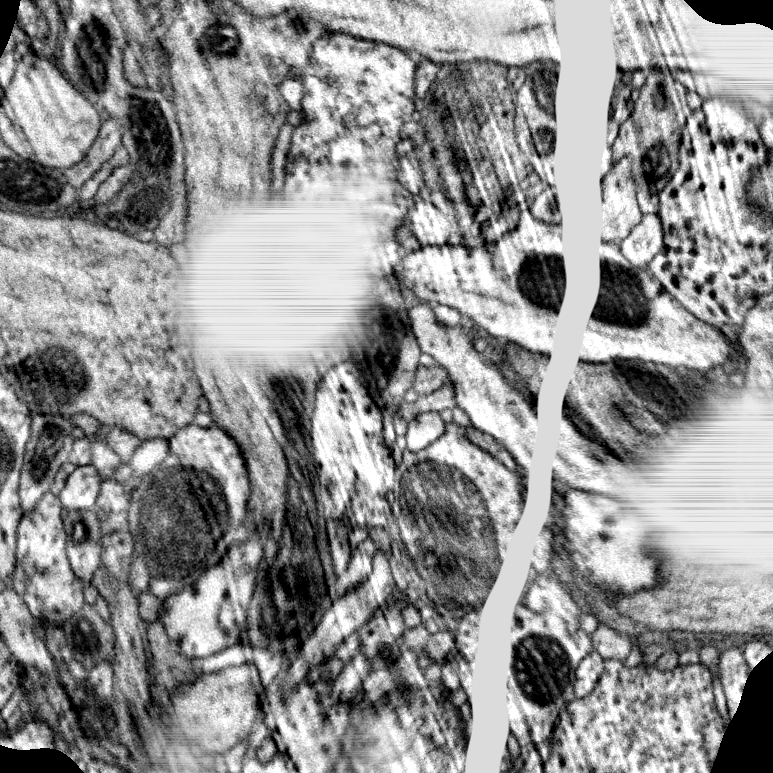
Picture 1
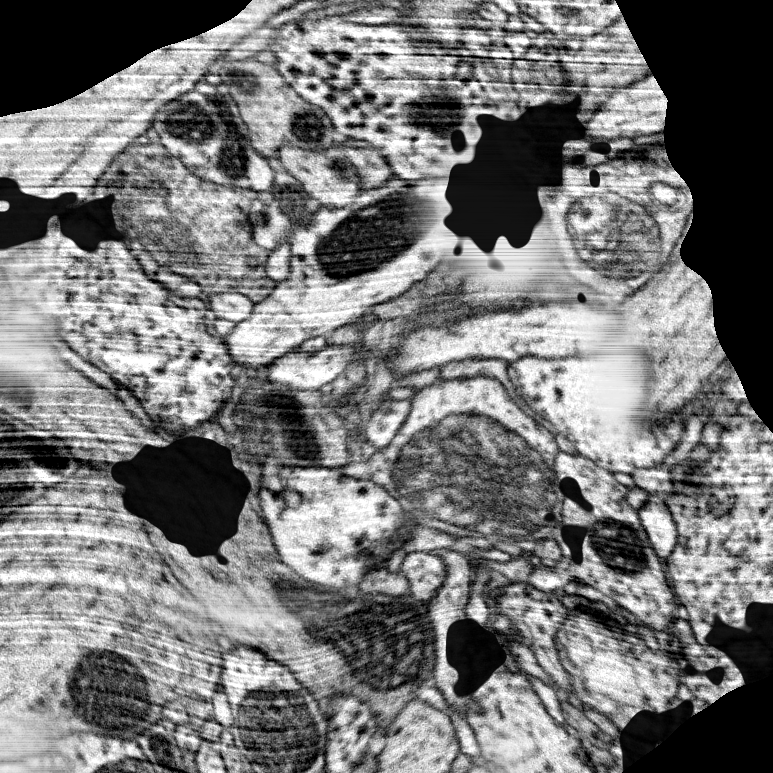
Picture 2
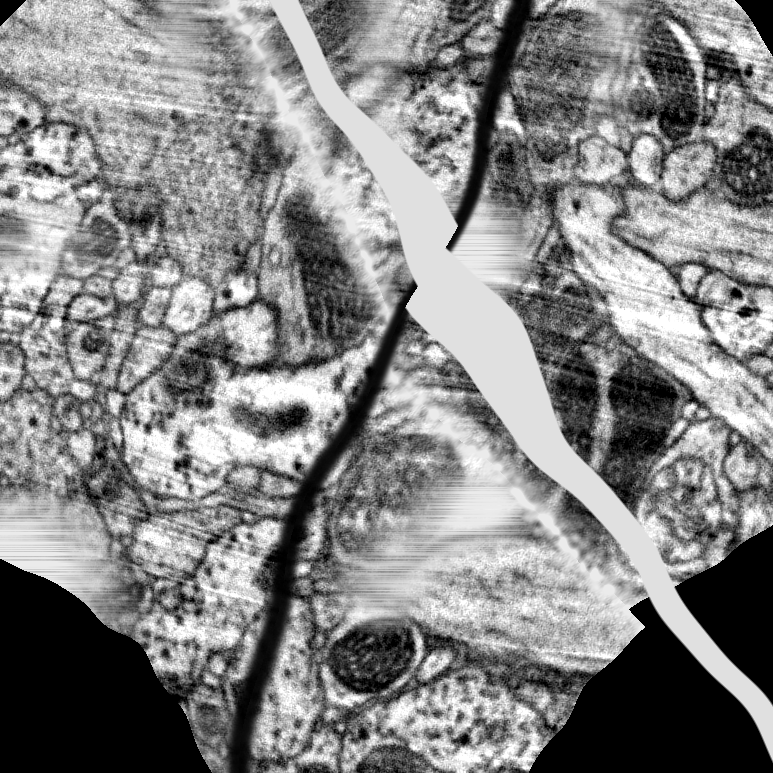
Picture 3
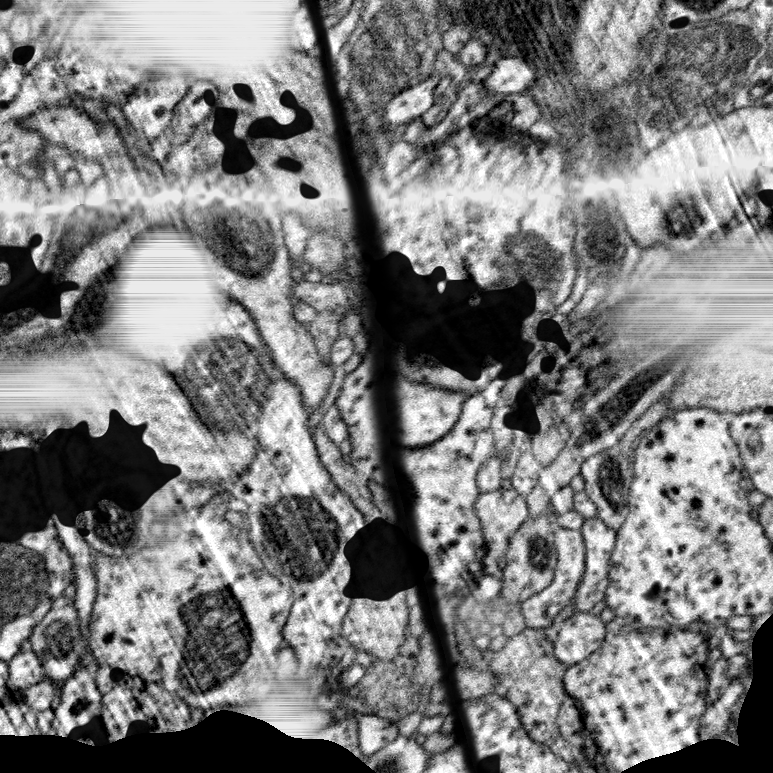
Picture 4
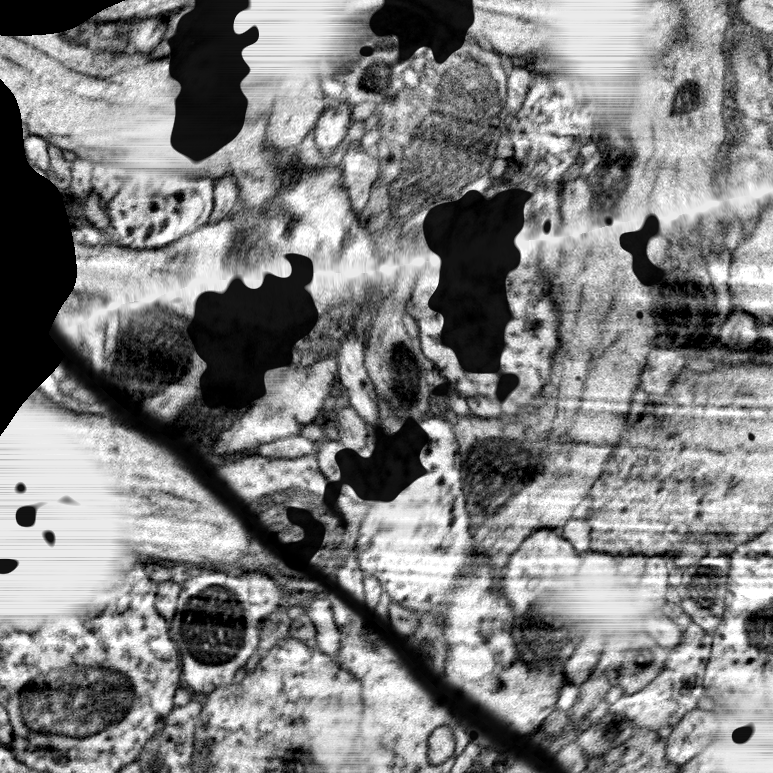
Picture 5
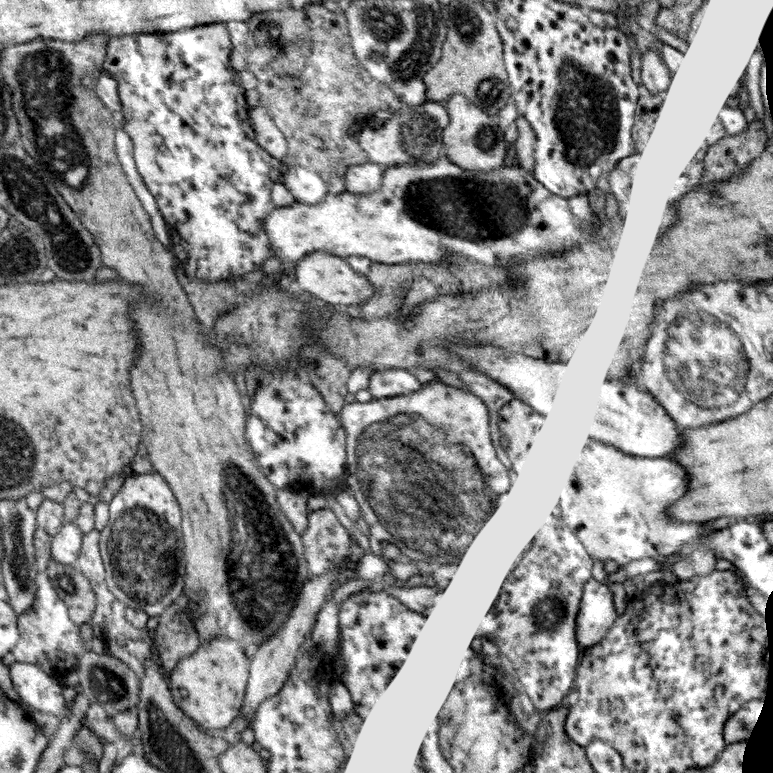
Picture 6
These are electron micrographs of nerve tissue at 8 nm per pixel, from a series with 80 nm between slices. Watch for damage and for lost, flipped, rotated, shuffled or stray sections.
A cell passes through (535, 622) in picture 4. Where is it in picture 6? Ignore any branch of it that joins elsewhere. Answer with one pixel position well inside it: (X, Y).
(67, 546)

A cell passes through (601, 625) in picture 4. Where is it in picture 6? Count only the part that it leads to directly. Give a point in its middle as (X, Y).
(34, 687)

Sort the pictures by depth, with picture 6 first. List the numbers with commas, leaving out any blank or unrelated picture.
6, 2, 1, 5, 3, 4

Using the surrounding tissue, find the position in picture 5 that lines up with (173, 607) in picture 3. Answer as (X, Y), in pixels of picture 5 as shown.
(430, 755)

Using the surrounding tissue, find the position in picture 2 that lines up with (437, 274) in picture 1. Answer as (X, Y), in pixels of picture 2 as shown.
(269, 331)

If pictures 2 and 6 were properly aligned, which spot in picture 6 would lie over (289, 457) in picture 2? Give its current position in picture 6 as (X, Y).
(293, 359)

